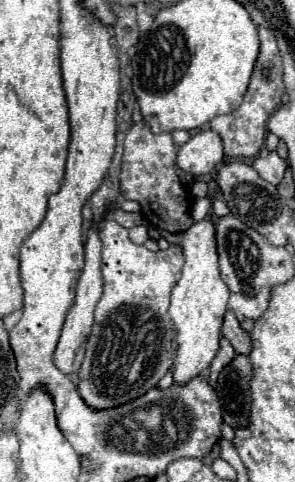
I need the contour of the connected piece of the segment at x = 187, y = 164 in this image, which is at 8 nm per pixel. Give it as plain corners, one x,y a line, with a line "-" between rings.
206,130
194,134
186,144
178,148
176,164
192,176
204,176
212,172
222,160
224,152
220,136
216,136
216,132
212,130

